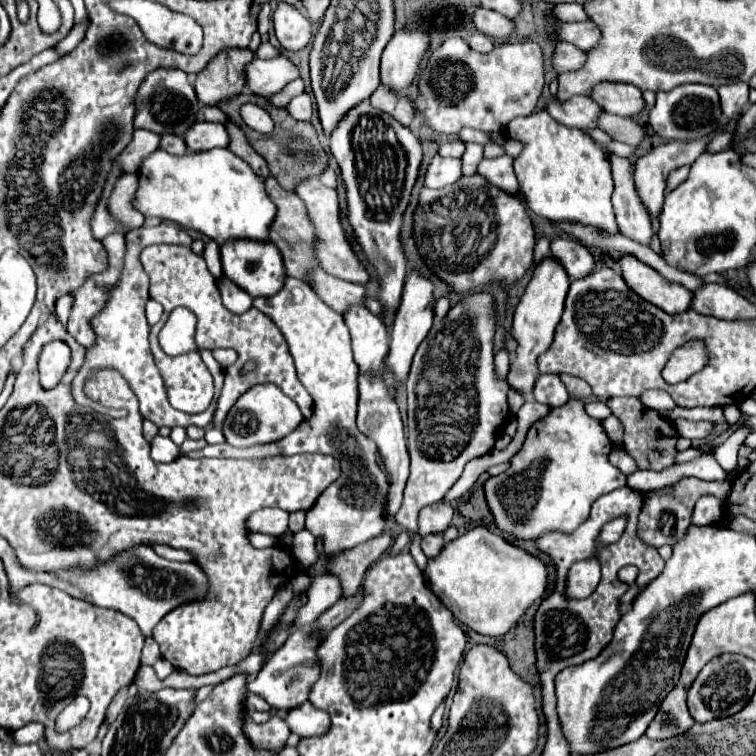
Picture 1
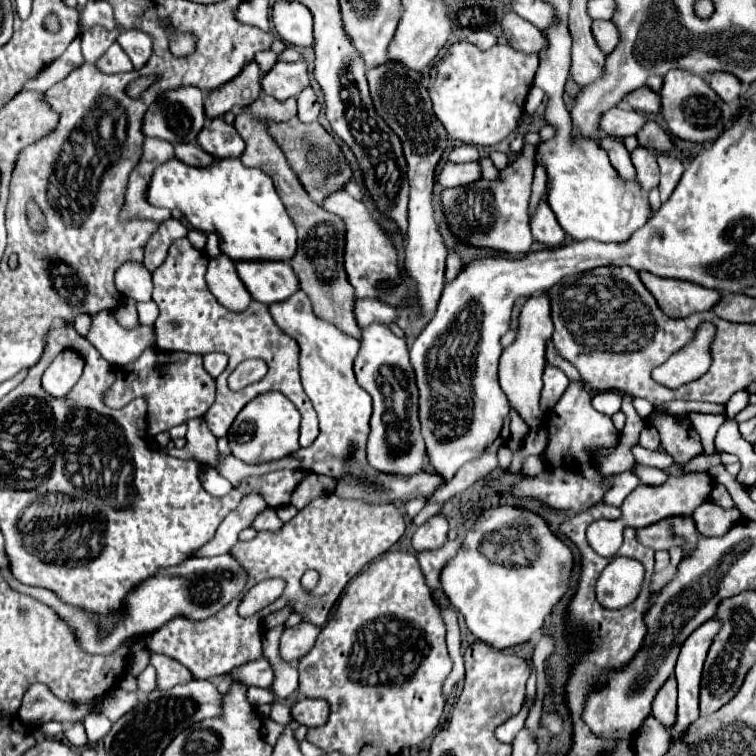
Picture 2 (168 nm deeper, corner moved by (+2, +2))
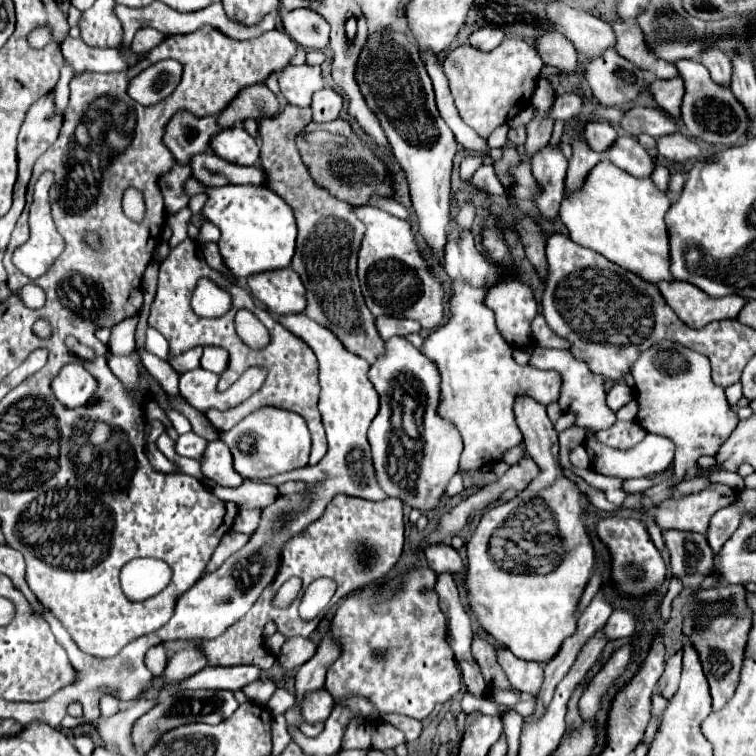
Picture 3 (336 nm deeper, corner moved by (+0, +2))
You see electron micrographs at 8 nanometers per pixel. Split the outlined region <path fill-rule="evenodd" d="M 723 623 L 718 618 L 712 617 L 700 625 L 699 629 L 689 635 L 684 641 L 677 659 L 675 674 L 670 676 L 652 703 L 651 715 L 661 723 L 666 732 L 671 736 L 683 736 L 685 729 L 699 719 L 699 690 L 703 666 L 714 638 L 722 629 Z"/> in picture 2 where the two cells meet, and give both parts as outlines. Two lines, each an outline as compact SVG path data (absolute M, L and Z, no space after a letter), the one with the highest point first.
M712 617L700 625L699 629L689 635L684 641L675 667L675 678L677 680L677 720L675 730L671 731L671 736L683 736L685 729L691 723L699 719L699 690L703 666L710 650L714 638L722 629L723 623L718 618Z
M673 675L660 688L651 710L651 715L661 723L666 732L675 730L677 707L677 680Z

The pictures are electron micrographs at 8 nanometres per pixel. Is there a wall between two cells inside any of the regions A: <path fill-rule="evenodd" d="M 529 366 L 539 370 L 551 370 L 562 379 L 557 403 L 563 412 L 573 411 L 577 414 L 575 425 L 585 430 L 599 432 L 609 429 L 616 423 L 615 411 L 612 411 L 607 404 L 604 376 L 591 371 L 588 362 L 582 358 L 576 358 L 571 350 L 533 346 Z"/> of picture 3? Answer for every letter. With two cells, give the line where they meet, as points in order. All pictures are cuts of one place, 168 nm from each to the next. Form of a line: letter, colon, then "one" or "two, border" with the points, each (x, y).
A: one

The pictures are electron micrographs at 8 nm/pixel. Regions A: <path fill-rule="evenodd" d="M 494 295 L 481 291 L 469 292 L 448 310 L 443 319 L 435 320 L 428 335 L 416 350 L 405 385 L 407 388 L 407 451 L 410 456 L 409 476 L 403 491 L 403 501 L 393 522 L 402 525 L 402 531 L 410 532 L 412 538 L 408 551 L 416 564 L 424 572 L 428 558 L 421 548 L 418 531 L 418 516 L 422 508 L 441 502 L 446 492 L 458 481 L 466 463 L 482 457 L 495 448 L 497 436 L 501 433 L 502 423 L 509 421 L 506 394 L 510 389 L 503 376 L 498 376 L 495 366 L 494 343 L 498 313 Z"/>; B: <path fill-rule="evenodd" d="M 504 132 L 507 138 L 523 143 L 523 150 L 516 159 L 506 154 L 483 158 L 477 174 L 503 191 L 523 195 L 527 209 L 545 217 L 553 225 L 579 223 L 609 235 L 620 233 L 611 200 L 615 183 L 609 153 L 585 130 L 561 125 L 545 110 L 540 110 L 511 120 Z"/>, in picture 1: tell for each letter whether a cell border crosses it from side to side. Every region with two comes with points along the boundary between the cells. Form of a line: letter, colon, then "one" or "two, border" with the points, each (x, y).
A: one
B: two, border (515, 159), (512, 165), (520, 192)

